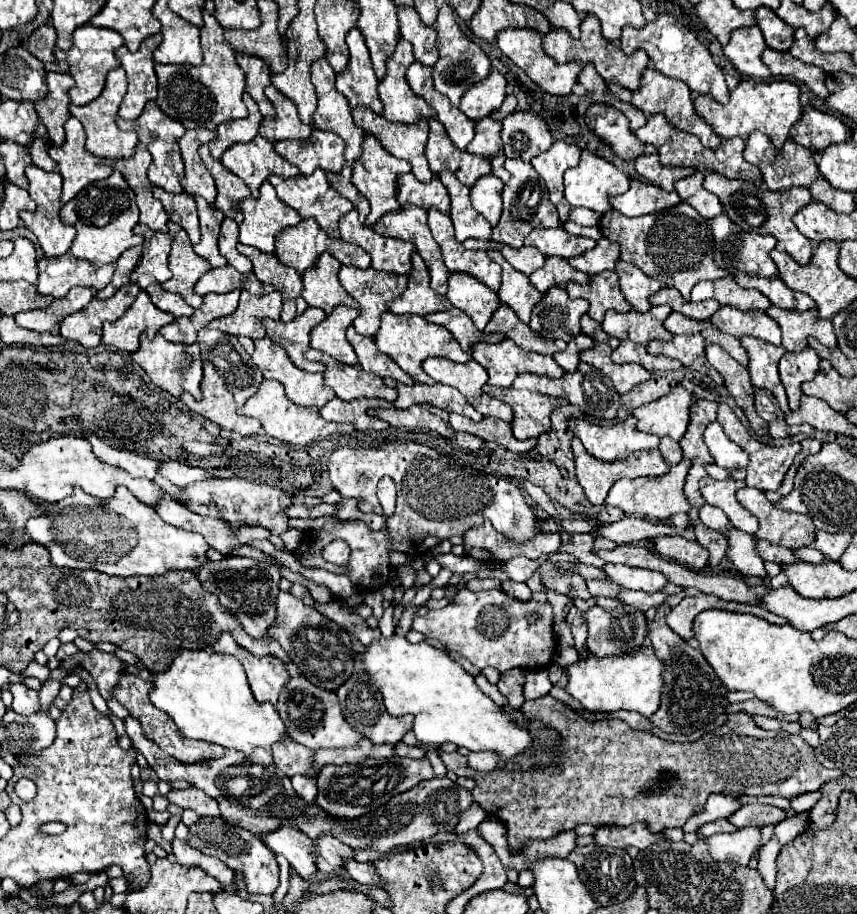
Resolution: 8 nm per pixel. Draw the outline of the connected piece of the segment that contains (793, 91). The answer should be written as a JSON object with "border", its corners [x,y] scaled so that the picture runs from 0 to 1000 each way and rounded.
{"border":[[[868,86],[861,91],[859,97],[852,100],[852,108],[847,115],[833,111],[828,104],[814,104],[810,108],[810,117],[814,126],[824,135],[828,135],[828,139],[842,152],[852,152],[852,150],[873,152],[877,143],[889,143],[901,152],[905,163],[912,163],[912,159],[922,152],[922,141],[936,126],[933,97],[929,91],[917,86],[896,86],[896,89]]]}

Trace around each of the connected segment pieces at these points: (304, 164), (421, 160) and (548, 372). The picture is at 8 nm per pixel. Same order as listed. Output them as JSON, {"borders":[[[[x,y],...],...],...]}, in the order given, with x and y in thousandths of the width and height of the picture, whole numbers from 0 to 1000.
{"borders":[[[[364,141],[364,148],[359,152],[329,152],[322,154],[320,161],[324,170],[345,181],[355,191],[364,189],[369,183],[394,189],[404,178],[404,159],[399,150],[371,141]]],[[[427,117],[411,119],[413,135],[422,139],[427,146],[443,152],[448,163],[464,174],[474,174],[481,181],[481,189],[499,200],[504,196],[504,187],[495,172],[495,161],[499,154],[499,130],[490,130],[488,135],[457,135],[448,126],[439,126]]],[[[586,371],[583,375],[560,373],[551,380],[551,393],[569,406],[569,421],[576,423],[595,423],[604,408],[625,408],[646,415],[658,408],[642,388],[614,384],[597,371]]]]}

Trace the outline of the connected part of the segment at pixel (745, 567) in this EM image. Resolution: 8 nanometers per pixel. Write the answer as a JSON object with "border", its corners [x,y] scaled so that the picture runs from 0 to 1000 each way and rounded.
{"border":[[[852,581],[849,585],[849,609],[854,612],[856,620],[866,629],[882,629],[882,631],[894,631],[891,614],[889,609],[880,603],[880,588],[866,581]]]}

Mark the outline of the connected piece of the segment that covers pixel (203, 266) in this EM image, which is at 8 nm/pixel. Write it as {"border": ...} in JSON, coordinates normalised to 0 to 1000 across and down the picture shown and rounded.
{"border":[[[210,251],[203,257],[198,275],[201,305],[196,305],[189,314],[201,321],[210,321],[215,329],[229,338],[236,334],[236,325],[226,321],[226,312],[240,299],[240,294],[245,294],[245,288],[226,277],[217,253]]]}

